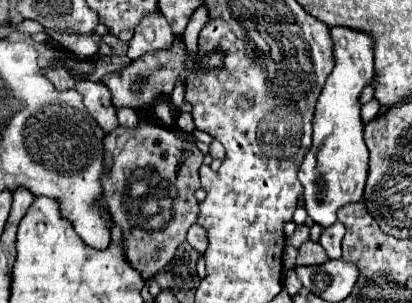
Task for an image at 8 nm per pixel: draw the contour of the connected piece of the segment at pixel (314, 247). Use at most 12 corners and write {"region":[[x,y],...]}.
{"region":[[307,240],[299,248],[297,266],[315,266],[329,256],[319,242]]}

